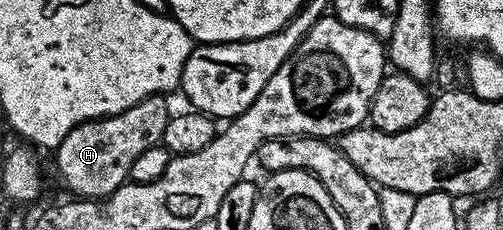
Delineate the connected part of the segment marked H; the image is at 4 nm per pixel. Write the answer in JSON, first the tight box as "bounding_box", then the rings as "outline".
{"bounding_box":[56,94,172,200],"outline":[[[152,94],[119,114],[109,114],[107,118],[94,118],[91,122],[81,122],[56,147],[58,170],[71,190],[71,195],[82,200],[101,200],[115,194],[122,183],[130,178],[132,164],[149,146],[157,146],[162,141],[164,128],[169,124],[172,110],[166,107],[162,94]]]}

